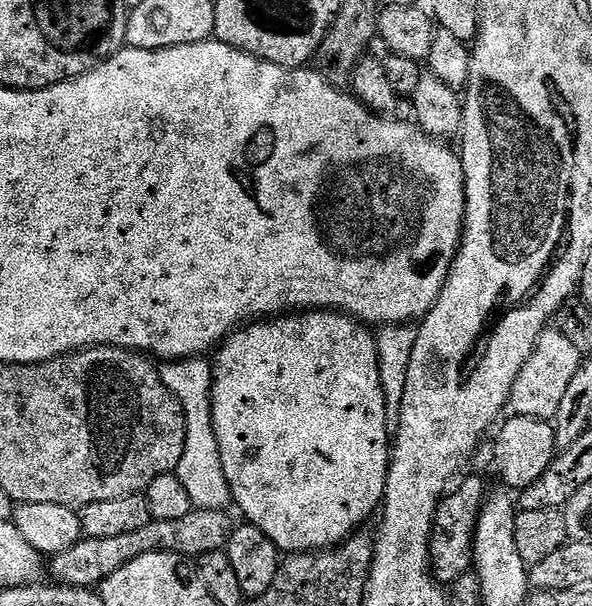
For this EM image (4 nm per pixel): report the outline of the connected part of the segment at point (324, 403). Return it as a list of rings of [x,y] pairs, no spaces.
[[[309,310],[304,314],[282,314],[276,318],[262,318],[238,327],[221,341],[212,365],[211,417],[213,433],[221,459],[221,469],[229,483],[232,503],[237,504],[244,519],[258,528],[278,550],[285,554],[316,552],[332,548],[348,540],[369,515],[378,511],[385,498],[385,479],[389,473],[391,455],[391,424],[385,421],[385,391],[377,357],[377,341],[368,327],[362,326],[348,314],[336,310]]]

